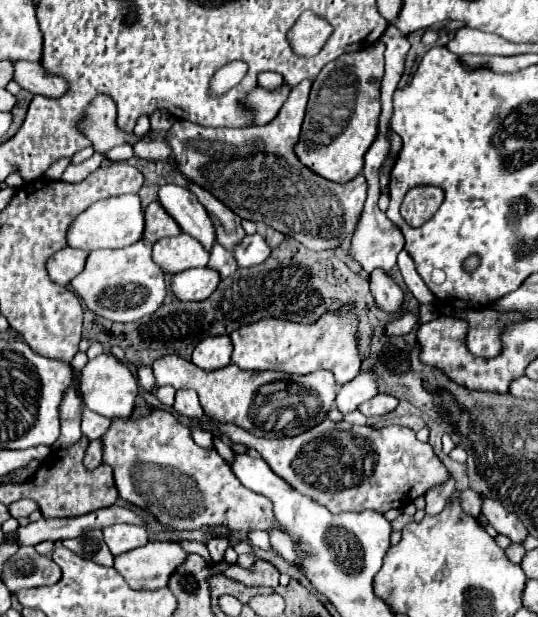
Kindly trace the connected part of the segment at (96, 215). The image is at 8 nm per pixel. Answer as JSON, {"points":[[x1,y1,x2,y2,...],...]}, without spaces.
{"points":[[118,195,112,199,96,201,84,213,80,213,68,227,66,241,68,245,90,253,94,249,104,249,104,247,106,249,128,247,134,241,142,239,142,231,144,231,144,213,140,209,138,195]]}

